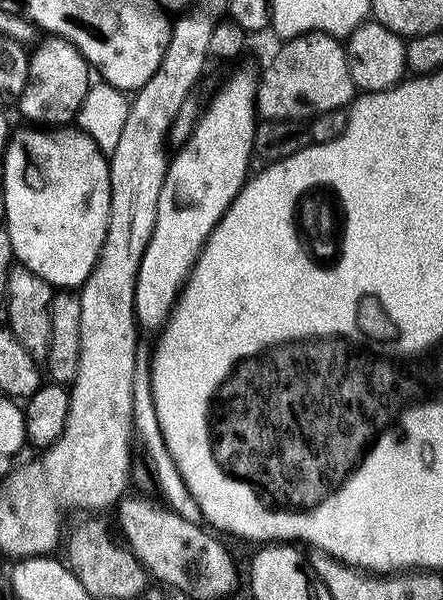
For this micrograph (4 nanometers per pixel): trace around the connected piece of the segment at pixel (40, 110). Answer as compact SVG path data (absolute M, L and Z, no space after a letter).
M45 36L29 54L30 73L26 87L16 101L25 122L38 127L64 127L80 111L92 84L92 67L75 45L60 36Z

